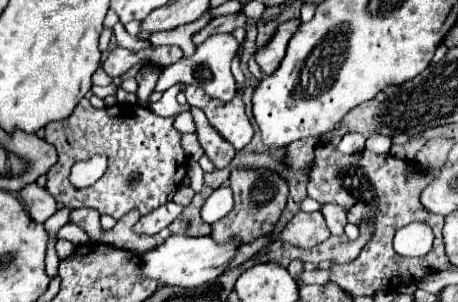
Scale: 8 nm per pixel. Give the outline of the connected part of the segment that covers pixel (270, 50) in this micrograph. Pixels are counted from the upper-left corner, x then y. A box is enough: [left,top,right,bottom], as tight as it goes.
[255,18,301,76]

